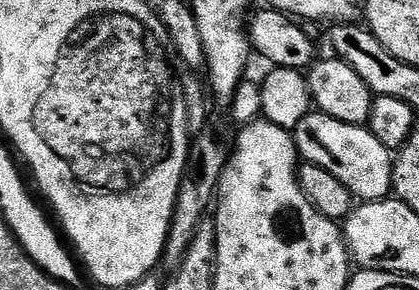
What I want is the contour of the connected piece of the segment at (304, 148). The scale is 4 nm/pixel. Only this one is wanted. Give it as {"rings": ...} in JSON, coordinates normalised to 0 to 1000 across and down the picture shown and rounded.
{"rings":[[[742,383],[709,441],[697,448],[699,493],[709,524],[747,569],[759,569],[776,597],[788,597],[819,648],[864,697],[907,693],[931,676],[938,645],[938,576],[933,521],[878,441],[831,431],[778,390]]]}

